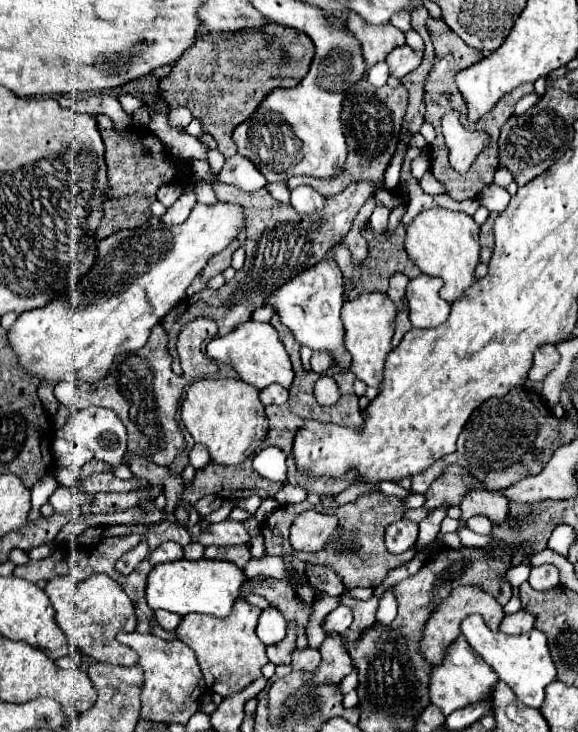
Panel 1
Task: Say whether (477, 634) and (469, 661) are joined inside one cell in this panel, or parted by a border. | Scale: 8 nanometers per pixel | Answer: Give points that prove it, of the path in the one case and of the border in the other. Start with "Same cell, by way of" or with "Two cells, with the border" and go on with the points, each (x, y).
Two cells, with the border (462, 635), (466, 637), (473, 651), (476, 651), (484, 659), (484, 662), (494, 669), (494, 672), (499, 676), (499, 681)

